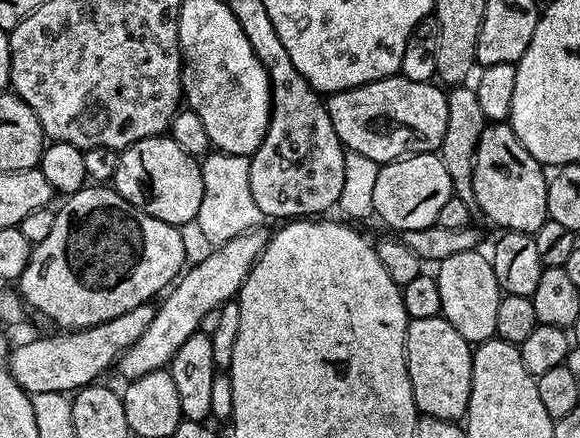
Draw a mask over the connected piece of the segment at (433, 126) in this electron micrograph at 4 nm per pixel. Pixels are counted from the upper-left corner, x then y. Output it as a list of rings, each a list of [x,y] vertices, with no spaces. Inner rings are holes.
[[[400,74],[334,92],[328,97],[327,107],[335,134],[350,152],[358,152],[371,158],[376,164],[390,164],[402,156],[414,156],[420,152],[437,152],[443,142],[443,130],[447,130],[447,92],[433,82],[411,82]]]

